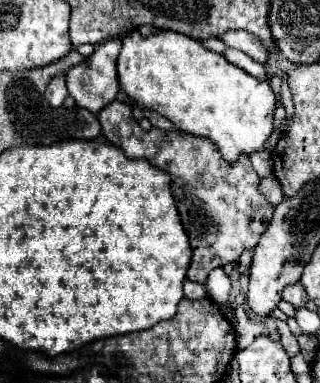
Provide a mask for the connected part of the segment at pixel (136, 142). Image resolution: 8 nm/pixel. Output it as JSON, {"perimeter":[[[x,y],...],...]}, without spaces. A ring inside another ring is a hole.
{"perimeter":[[[114,100],[112,104],[108,104],[100,114],[98,114],[100,126],[102,126],[102,136],[114,144],[120,146],[122,152],[128,158],[144,158],[148,162],[152,162],[154,166],[162,168],[164,172],[170,174],[170,188],[172,188],[172,196],[176,200],[178,206],[178,214],[182,220],[182,226],[188,234],[190,240],[190,248],[192,248],[192,260],[190,260],[190,268],[186,272],[186,276],[194,282],[204,284],[208,272],[216,266],[226,266],[232,262],[238,262],[238,258],[242,256],[244,250],[252,250],[262,232],[266,232],[272,214],[274,214],[274,206],[270,202],[266,202],[266,198],[260,194],[258,186],[260,186],[260,176],[254,172],[250,158],[248,156],[240,156],[240,160],[230,166],[220,152],[214,148],[214,144],[206,138],[194,138],[190,134],[172,130],[172,132],[164,132],[156,128],[156,140],[142,140],[142,136],[146,136],[146,130],[140,128],[140,124],[136,122],[132,108],[120,100]]]}

